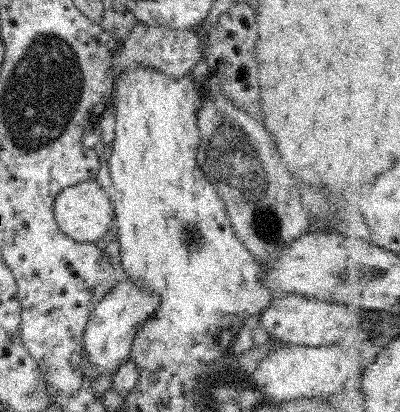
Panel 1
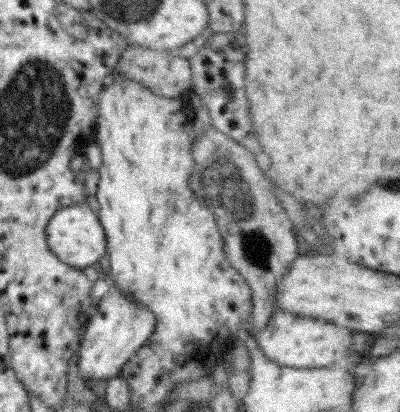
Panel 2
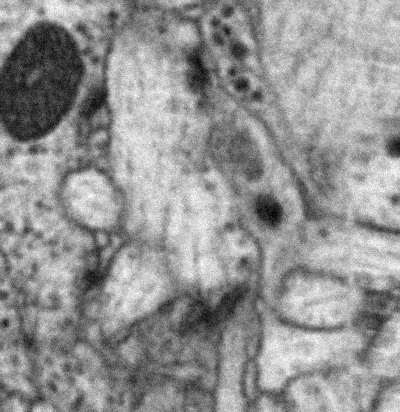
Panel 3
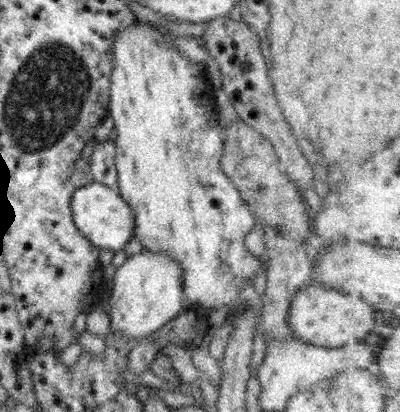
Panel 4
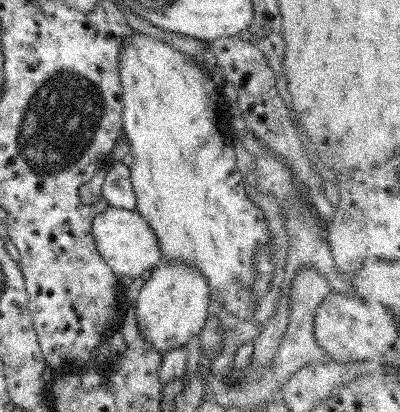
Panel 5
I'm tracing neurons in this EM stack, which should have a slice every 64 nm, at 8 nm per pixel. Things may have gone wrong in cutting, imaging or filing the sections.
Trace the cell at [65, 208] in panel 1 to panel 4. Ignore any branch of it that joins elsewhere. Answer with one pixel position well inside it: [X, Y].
[105, 218]

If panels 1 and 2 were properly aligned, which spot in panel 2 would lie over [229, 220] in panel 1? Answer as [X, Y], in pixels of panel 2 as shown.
[216, 243]

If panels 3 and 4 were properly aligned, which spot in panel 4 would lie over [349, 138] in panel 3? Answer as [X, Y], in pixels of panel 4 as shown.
[354, 156]

